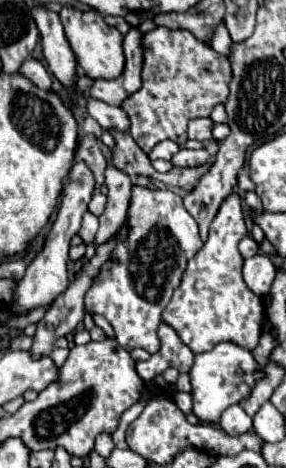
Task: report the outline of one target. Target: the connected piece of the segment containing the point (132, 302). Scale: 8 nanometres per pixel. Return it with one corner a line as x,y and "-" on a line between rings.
133,187
125,225
127,235
117,243
113,259
99,271
93,287
85,293
85,307
111,323
115,339
125,351
141,347
153,355
159,351
157,327
161,313
181,283
187,259
203,243
195,219
183,207
181,197
171,191

